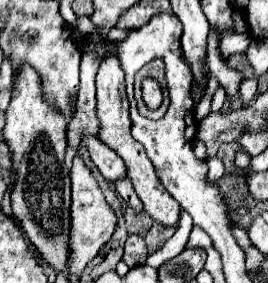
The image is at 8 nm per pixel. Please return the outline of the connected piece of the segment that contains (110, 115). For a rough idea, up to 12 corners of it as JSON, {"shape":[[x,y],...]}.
{"shape":[[124,71],[96,75],[100,141],[122,157],[144,211],[166,227],[180,205],[130,135]]}

